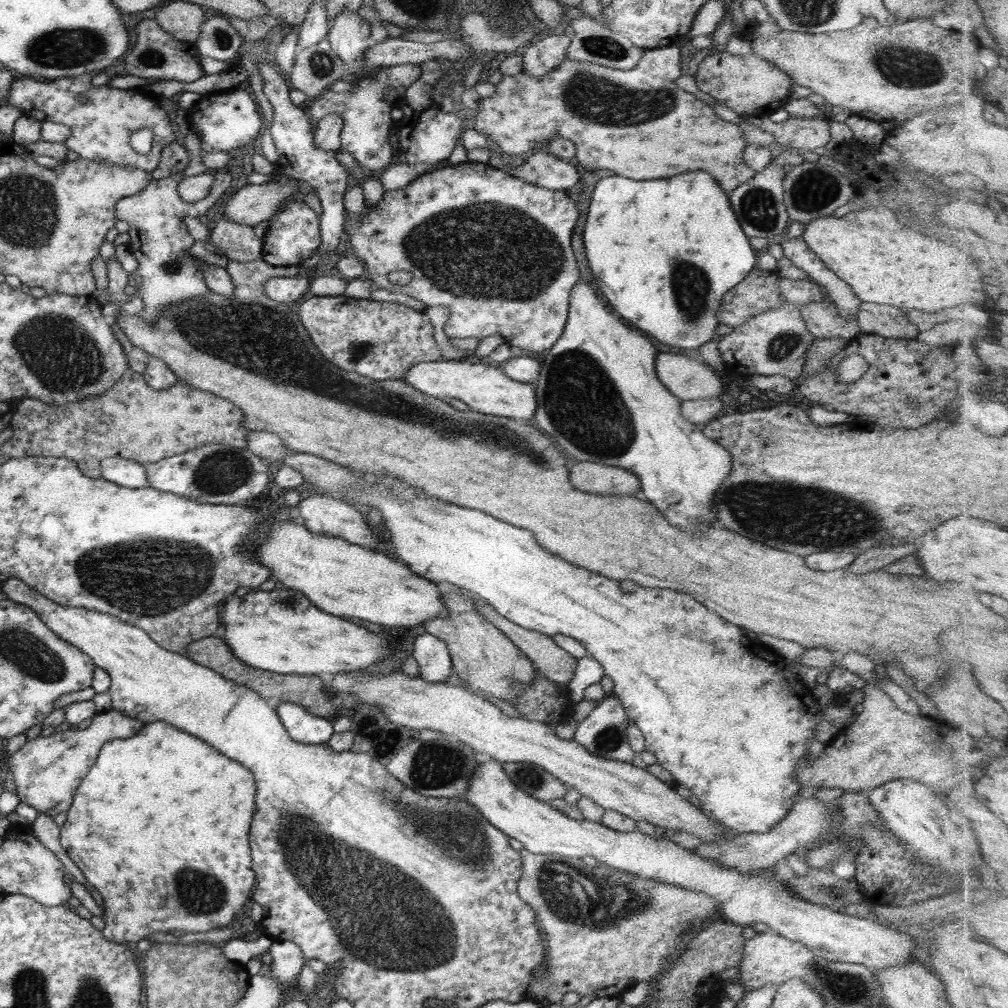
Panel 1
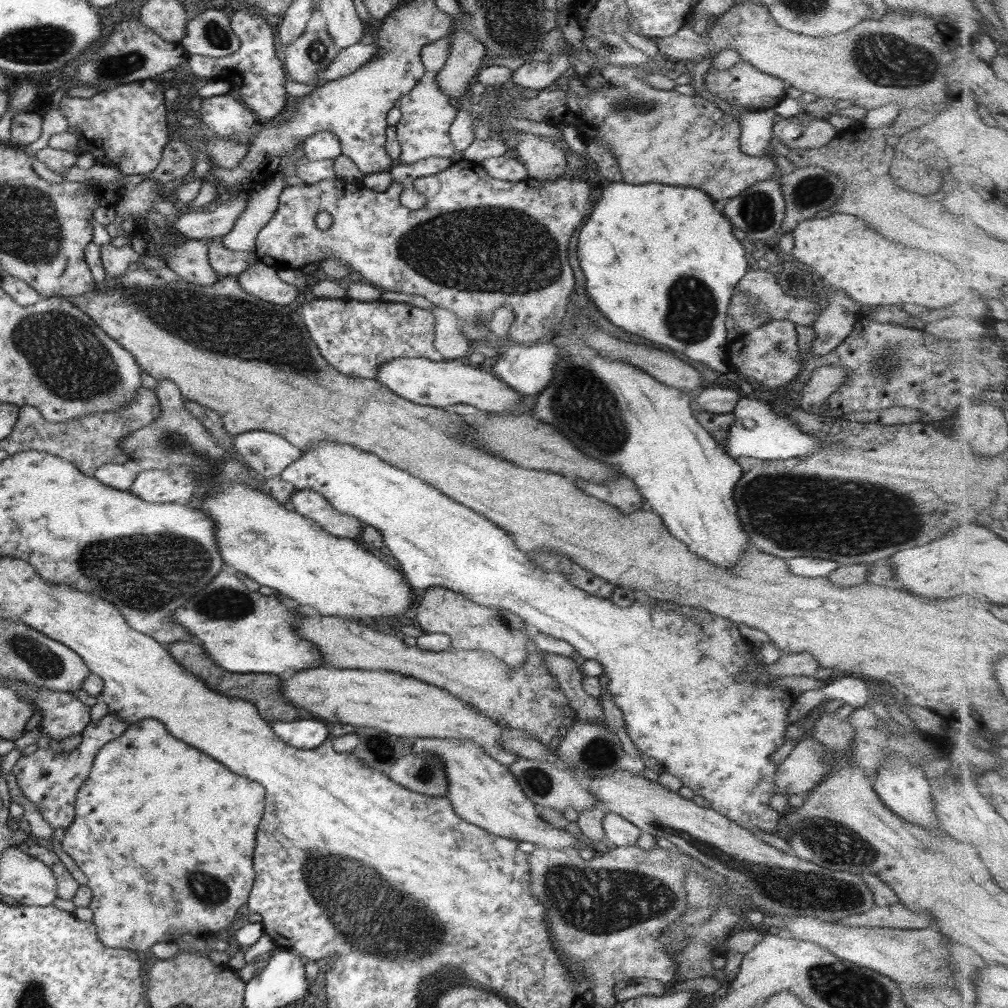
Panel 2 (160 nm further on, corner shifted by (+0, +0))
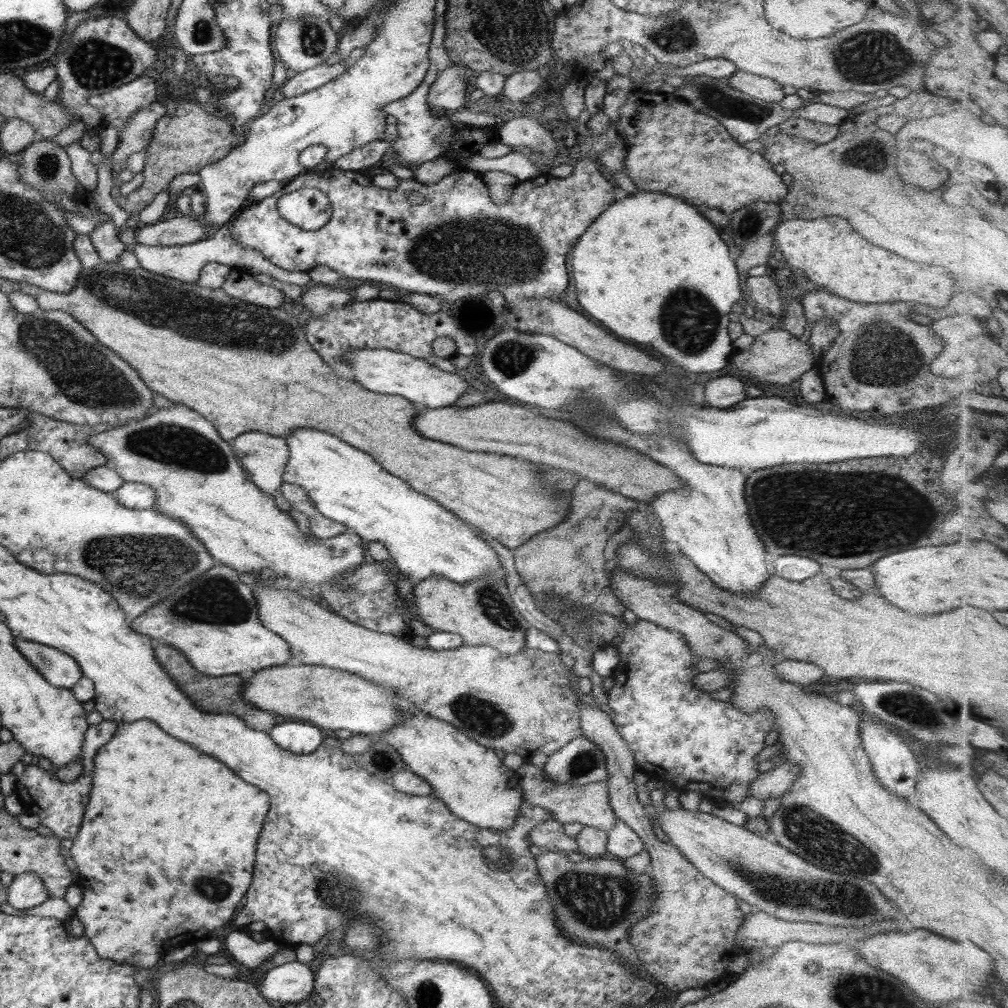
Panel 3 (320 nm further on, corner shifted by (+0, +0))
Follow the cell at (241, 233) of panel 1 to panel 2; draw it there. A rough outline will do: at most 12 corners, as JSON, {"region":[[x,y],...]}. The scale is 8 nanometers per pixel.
{"region":[[208,238],[210,266],[220,280],[260,262],[255,251],[232,251]]}

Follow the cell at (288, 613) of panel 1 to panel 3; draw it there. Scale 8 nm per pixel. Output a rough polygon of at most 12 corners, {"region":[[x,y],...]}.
{"region":[[222,563],[129,627],[198,672],[287,664],[251,586]]}

